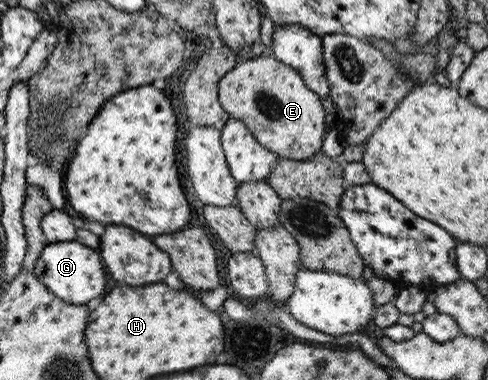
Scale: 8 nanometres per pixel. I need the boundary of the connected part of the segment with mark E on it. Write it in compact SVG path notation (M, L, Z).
M269 50L259 56L241 59L229 72L223 74L217 83L218 103L229 117L240 120L255 140L267 148L276 157L287 160L309 160L321 148L325 126L323 116L326 113L323 101L307 88L298 72L274 59Z

